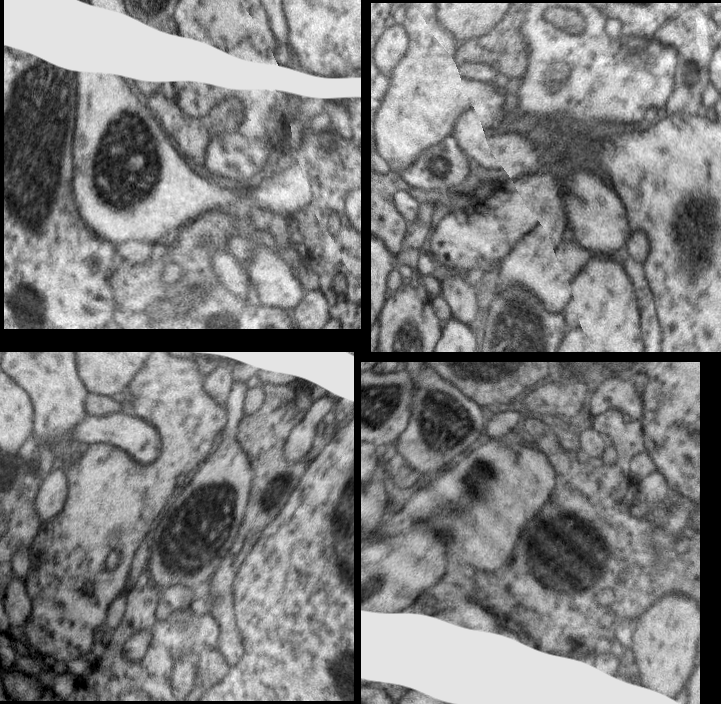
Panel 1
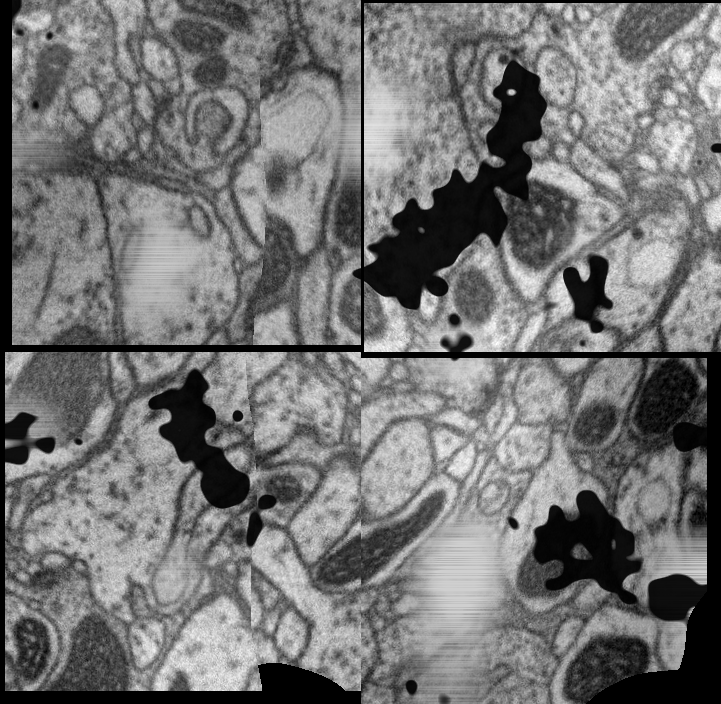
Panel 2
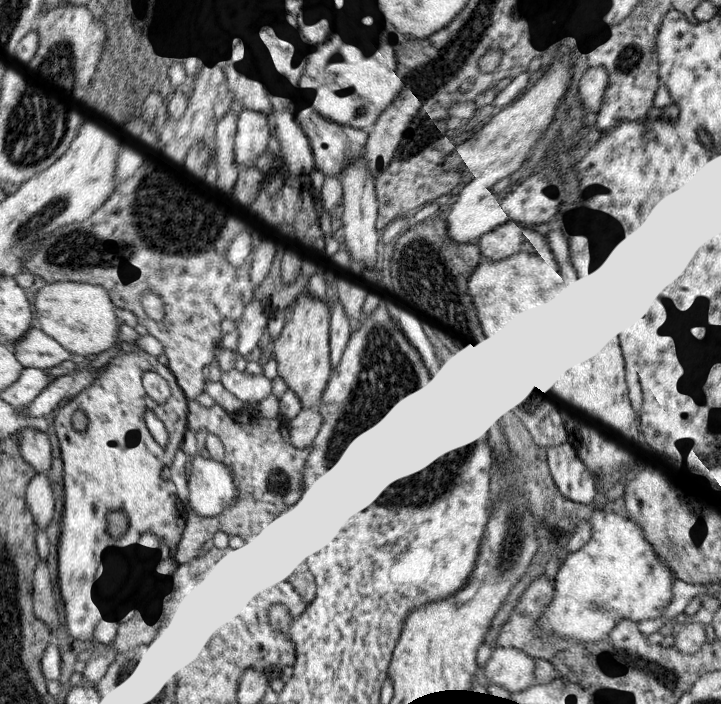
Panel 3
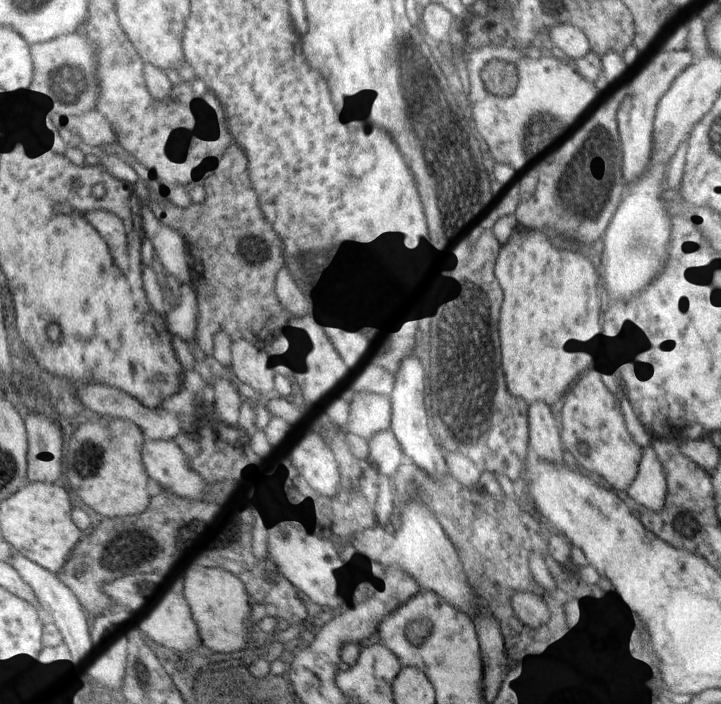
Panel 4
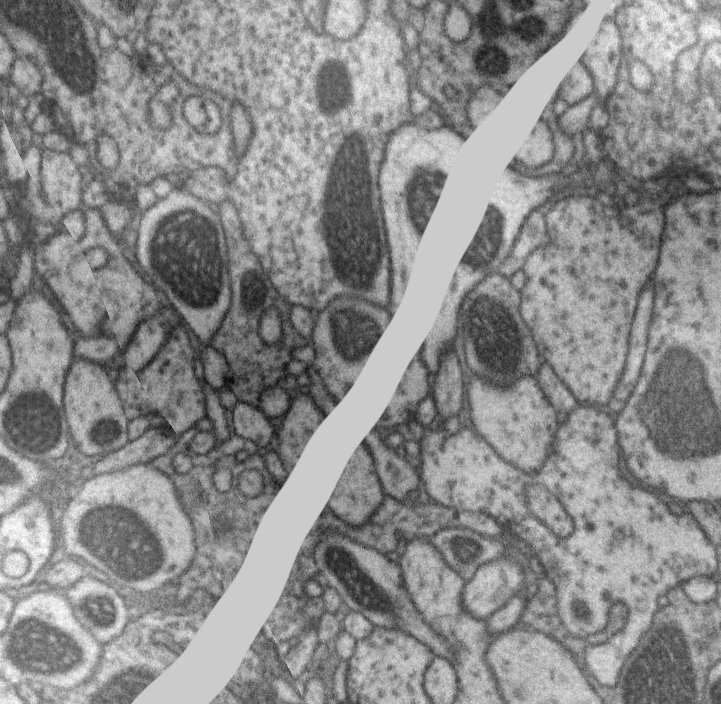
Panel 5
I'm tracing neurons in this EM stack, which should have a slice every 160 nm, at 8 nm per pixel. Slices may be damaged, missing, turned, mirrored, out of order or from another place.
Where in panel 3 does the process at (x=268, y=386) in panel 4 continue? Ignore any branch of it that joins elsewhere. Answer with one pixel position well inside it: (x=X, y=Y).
(x=248, y=389)

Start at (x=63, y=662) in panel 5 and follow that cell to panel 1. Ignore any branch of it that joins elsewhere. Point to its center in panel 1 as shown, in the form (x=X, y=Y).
(x=381, y=405)

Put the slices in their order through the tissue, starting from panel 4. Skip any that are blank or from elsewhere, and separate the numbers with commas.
4, 3, 1, 5, 2

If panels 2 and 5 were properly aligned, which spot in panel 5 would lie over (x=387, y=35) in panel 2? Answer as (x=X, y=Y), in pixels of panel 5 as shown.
(x=319, y=74)

